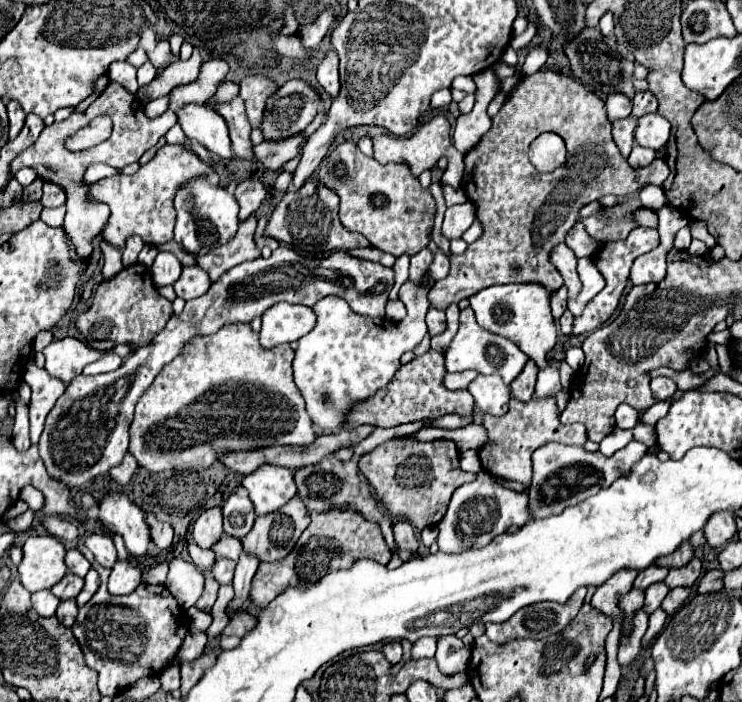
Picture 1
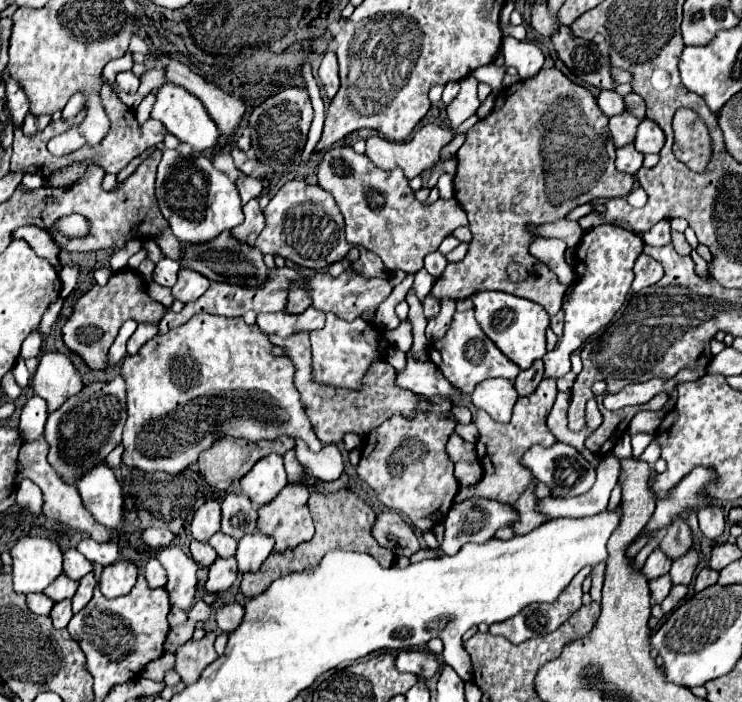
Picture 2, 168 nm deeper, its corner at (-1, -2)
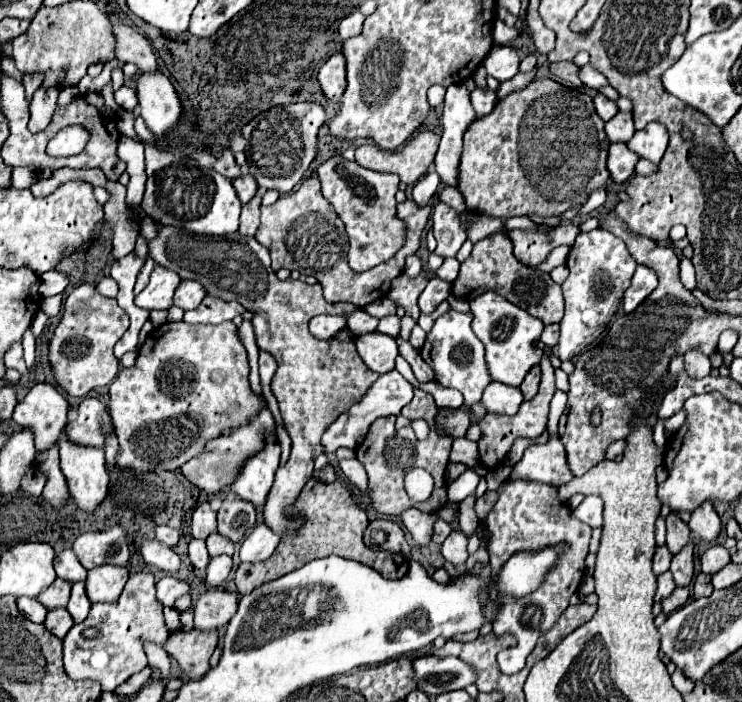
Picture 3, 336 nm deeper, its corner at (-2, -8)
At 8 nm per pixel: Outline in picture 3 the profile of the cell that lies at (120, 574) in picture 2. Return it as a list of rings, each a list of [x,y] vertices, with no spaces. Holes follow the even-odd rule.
[[[96,566],[88,570],[86,592],[90,602],[116,602],[128,576],[128,568],[122,566]]]

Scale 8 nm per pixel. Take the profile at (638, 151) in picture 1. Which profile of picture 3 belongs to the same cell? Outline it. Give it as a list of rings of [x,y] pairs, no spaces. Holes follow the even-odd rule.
[[[618,142],[618,144],[610,144],[610,152],[608,152],[608,170],[614,178],[614,182],[622,184],[628,178],[634,176],[634,168],[638,164],[638,154],[630,152],[626,144]]]

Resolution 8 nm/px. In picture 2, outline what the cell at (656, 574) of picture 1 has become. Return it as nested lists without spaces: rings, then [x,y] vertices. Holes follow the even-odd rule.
[[[657,548],[657,550],[647,558],[647,562],[645,562],[645,566],[643,566],[643,574],[645,574],[649,580],[653,580],[653,578],[657,578],[657,576],[667,574],[669,568],[671,568],[671,558]]]

